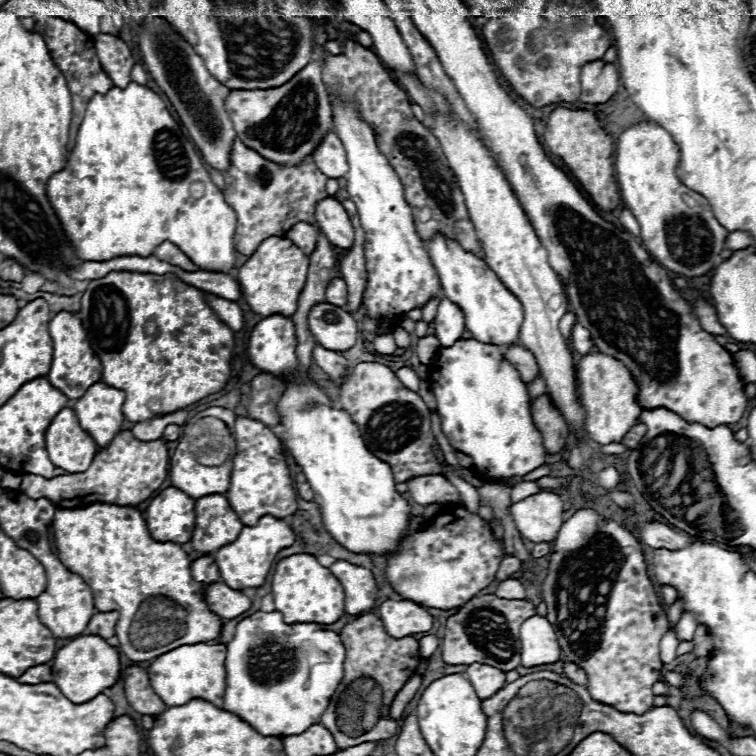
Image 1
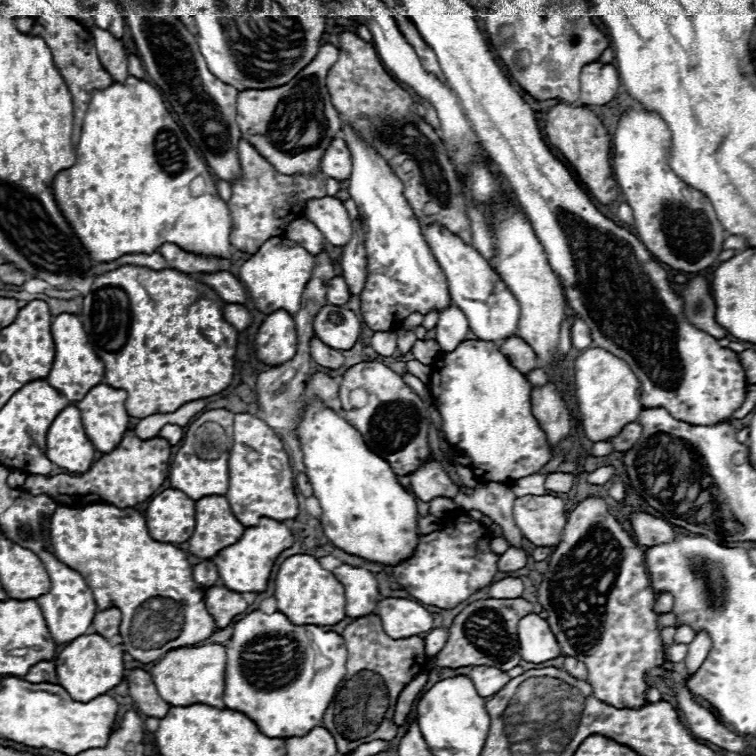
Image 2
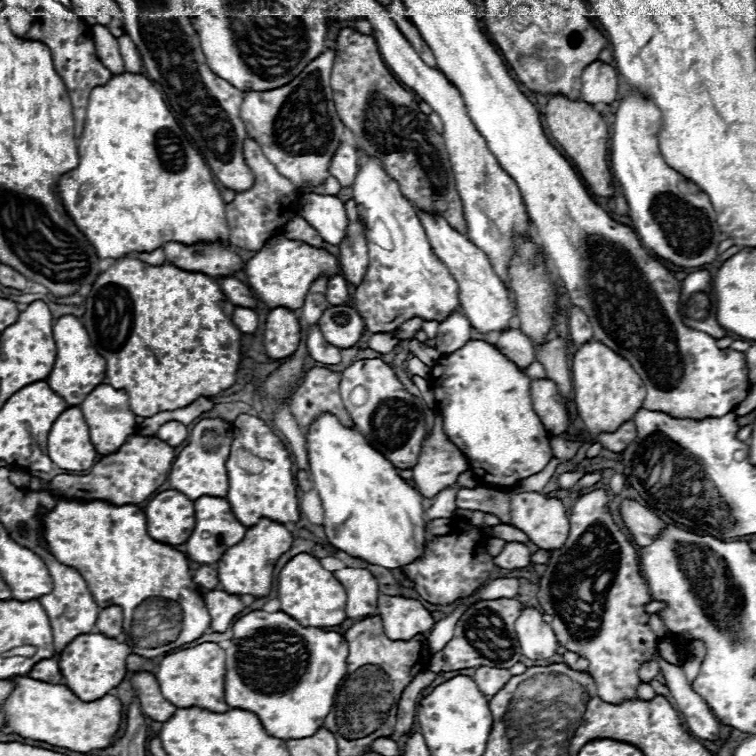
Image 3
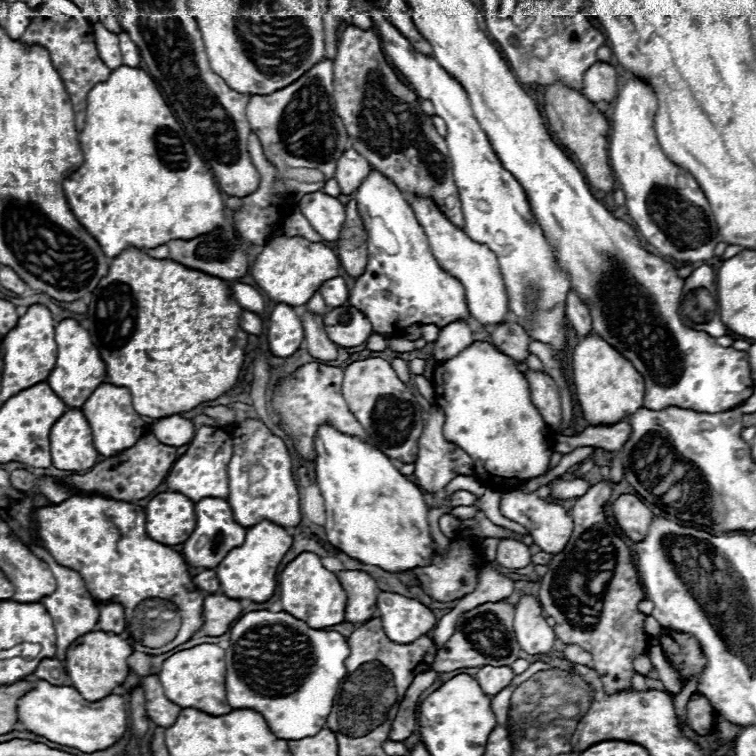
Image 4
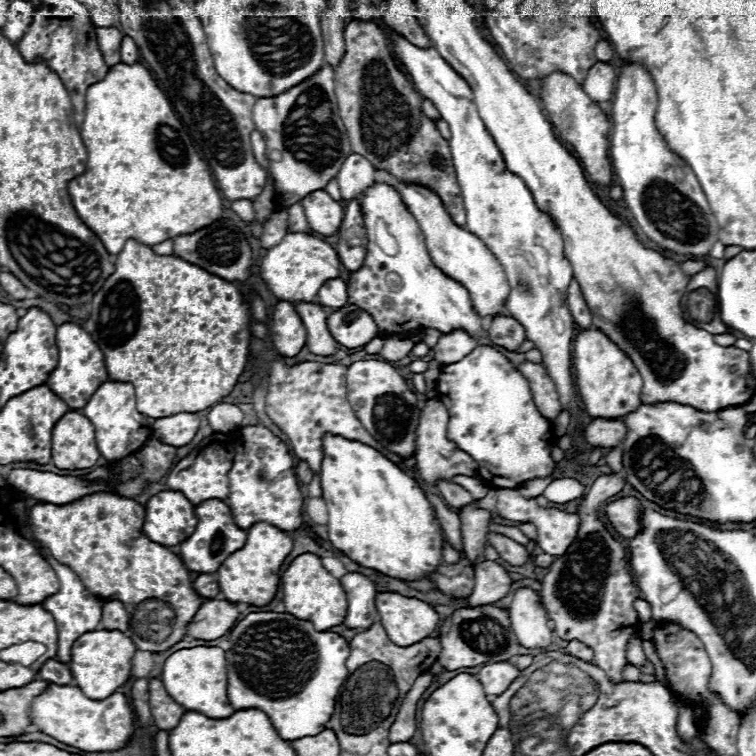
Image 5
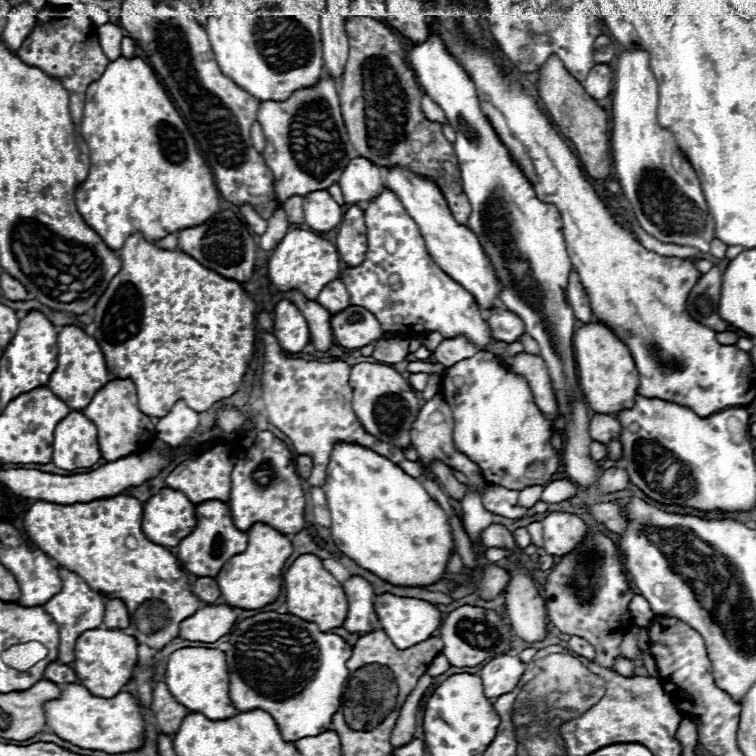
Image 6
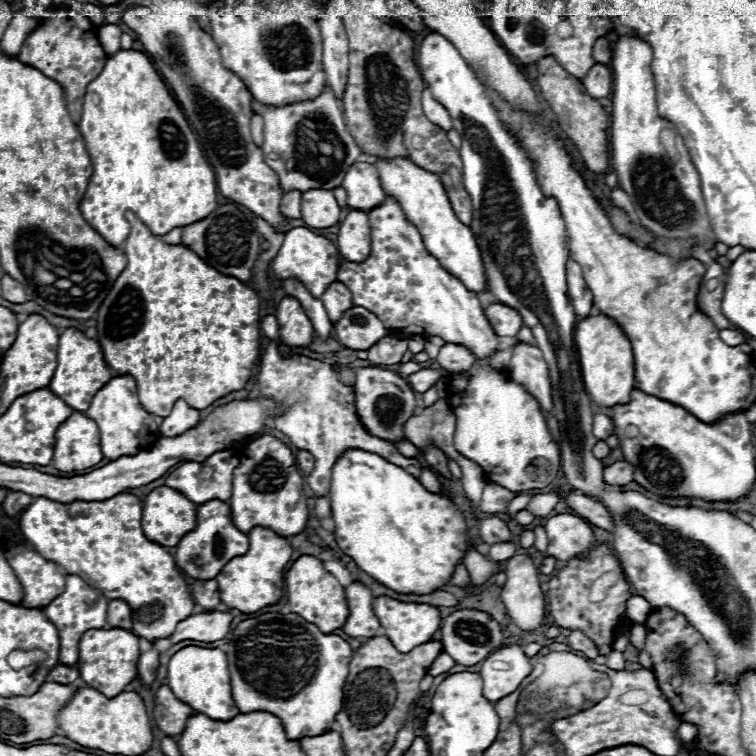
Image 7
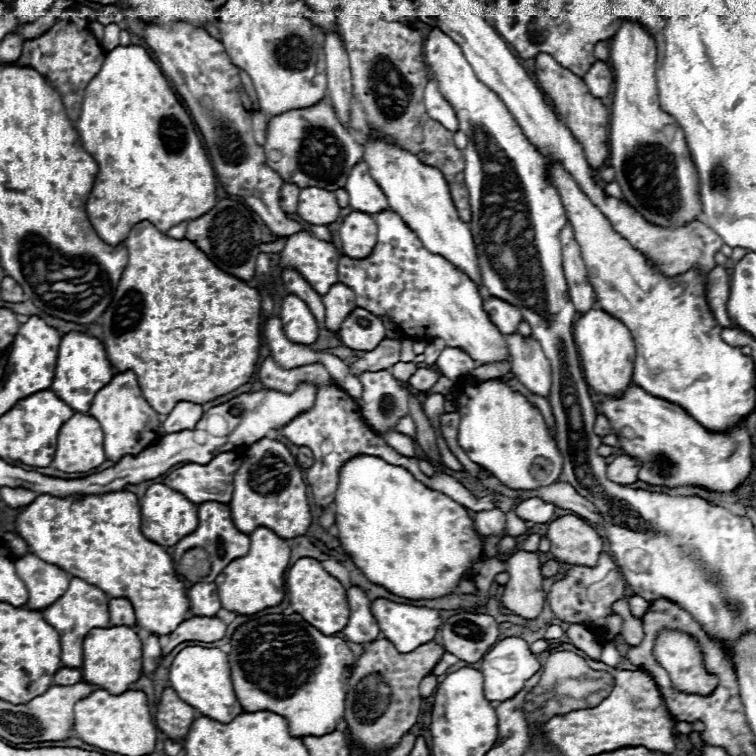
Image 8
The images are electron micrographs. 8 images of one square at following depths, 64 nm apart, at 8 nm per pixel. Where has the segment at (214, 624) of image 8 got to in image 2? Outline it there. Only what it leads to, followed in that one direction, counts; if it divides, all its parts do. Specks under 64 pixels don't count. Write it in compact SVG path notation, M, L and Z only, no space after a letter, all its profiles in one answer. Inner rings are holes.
M212 586L210 590L206 590L204 602L206 602L208 612L216 620L216 628L228 626L234 620L234 616L242 614L248 608L240 592L232 592L224 586Z

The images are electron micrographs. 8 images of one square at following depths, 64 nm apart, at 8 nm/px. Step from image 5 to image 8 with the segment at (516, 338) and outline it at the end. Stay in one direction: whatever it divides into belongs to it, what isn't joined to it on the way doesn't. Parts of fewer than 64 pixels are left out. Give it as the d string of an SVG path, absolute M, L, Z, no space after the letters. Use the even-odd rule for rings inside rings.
M490 298L484 302L484 310L488 312L488 318L492 320L492 324L502 332L502 334L514 334L518 324L522 322L520 310L500 298Z

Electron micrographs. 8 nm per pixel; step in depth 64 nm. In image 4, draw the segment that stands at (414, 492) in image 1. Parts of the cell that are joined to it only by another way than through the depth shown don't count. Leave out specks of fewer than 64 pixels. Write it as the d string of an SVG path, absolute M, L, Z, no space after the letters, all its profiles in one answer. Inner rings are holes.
M432 406L430 418L426 420L426 426L424 426L420 442L418 442L418 458L414 462L414 466L416 466L414 468L414 480L426 492L442 490L452 478L456 478L460 474L466 474L466 476L474 474L474 460L464 450L460 450L454 442L448 442L444 438L444 434L442 434L444 420L446 420L444 412L438 406Z

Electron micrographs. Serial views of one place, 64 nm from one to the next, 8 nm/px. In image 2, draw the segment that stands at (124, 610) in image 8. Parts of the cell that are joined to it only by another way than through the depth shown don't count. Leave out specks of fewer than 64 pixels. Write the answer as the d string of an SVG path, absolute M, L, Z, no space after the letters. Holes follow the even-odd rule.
M110 608L110 610L96 612L94 622L90 624L90 632L100 634L100 636L104 636L104 638L112 638L112 636L118 634L120 618L122 618L122 614L120 614L118 608Z

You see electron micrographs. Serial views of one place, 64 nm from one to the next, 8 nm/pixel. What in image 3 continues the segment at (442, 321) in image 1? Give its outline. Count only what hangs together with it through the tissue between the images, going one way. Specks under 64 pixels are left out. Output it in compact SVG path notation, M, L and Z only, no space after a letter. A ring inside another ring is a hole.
M452 312L446 320L438 324L438 342L434 342L434 346L440 354L452 354L470 340L470 330L472 326L468 318L462 312Z

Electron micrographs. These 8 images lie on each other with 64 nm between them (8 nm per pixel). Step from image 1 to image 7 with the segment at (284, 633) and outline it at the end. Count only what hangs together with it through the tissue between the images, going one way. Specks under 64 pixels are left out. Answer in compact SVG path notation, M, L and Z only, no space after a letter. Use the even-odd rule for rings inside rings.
M268 612L268 614L260 614L256 618L248 618L244 622L240 622L232 632L230 632L230 646L232 646L232 652L228 652L228 670L230 670L230 684L232 684L232 698L238 706L240 712L256 712L256 710L264 710L264 712L270 712L274 716L280 718L282 726L284 726L284 732L286 732L286 738L290 740L298 740L298 738L304 738L306 734L324 734L332 728L332 724L336 722L336 714L340 712L342 708L342 698L344 698L344 682L346 682L346 676L348 676L348 664L352 660L352 648L350 644L336 636L336 634L322 634L314 624L306 622L304 618L300 618L298 614L280 614L280 612Z

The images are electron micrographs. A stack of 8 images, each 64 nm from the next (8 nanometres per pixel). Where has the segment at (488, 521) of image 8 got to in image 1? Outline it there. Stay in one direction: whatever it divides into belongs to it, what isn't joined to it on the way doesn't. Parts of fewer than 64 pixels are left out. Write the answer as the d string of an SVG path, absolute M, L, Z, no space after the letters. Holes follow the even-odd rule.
M506 556L502 562L500 562L500 568L498 568L498 574L496 574L496 582L504 582L508 580L514 572L518 572L522 568L520 560L514 558L514 556Z

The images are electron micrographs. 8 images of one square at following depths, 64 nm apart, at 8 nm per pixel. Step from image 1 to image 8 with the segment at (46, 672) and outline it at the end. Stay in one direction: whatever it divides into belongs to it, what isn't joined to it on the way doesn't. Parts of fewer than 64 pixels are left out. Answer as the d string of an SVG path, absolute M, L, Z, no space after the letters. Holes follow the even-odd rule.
M60 668L54 674L54 684L58 686L72 686L82 680L82 672L78 668Z

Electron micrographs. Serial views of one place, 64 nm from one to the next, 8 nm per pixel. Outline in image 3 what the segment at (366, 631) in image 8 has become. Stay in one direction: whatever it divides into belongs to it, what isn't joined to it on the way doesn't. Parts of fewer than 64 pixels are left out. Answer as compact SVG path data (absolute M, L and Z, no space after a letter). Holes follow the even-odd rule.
M342 568L336 570L334 576L342 582L348 602L346 616L348 618L364 618L376 614L376 600L380 596L376 578L362 568Z

